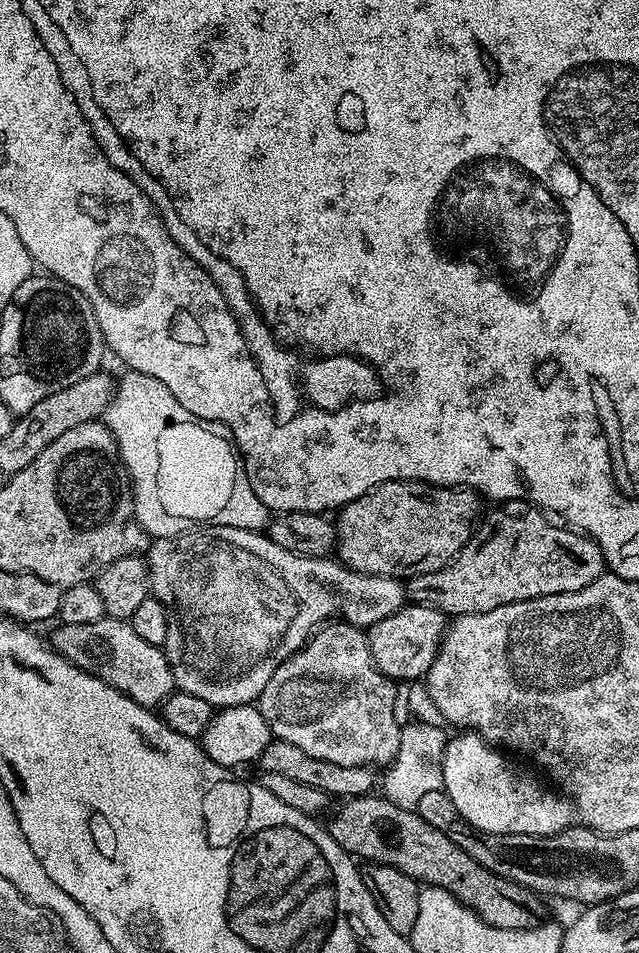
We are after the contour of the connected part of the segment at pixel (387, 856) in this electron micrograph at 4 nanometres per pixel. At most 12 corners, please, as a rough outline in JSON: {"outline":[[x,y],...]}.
{"outline":[[380,794],[337,804],[349,856],[446,890],[502,930],[545,901]]}

